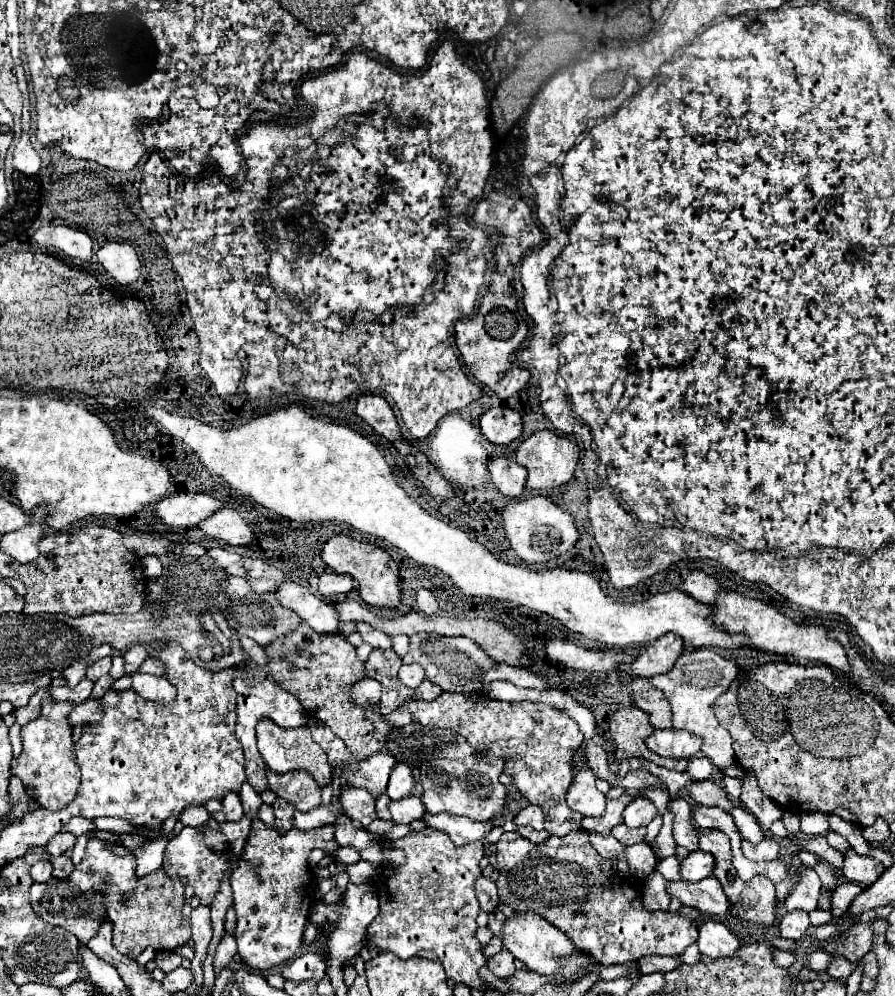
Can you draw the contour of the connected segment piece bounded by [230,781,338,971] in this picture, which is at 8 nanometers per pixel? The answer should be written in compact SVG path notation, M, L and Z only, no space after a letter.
M248 785L240 789L244 813L252 819L252 829L244 845L244 853L232 871L230 885L234 893L234 909L238 925L234 931L238 953L244 963L258 971L270 971L290 961L302 945L304 925L312 907L312 873L308 873L308 855L312 849L324 849L326 853L338 849L334 841L334 827L318 827L316 831L300 831L292 827L286 833L264 825L258 819L262 797Z

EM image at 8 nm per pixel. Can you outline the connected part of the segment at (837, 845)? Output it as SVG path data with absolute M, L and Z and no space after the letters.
M828 831L828 833L826 833L826 841L828 841L834 849L838 849L838 851L846 851L846 849L850 847L850 843L848 843L842 835L838 835L838 833L834 833L834 831Z

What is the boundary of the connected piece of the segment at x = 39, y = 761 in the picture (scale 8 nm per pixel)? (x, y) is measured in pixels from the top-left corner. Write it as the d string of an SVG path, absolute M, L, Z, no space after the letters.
M44 699L40 707L38 719L30 721L22 727L22 753L12 761L12 775L20 777L24 785L36 789L36 801L50 811L58 811L68 805L80 785L80 769L74 757L74 743L72 743L72 727L68 725L66 717L72 711L72 703L68 701L50 701Z

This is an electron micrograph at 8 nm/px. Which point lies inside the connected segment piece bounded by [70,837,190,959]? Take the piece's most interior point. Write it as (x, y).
(145, 911)

